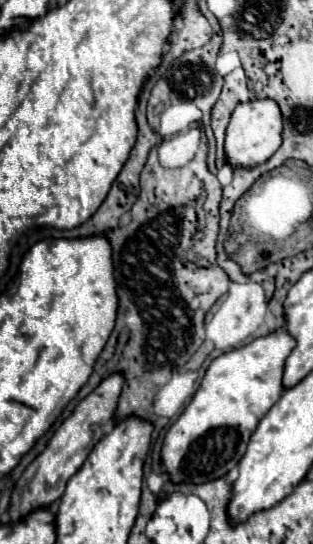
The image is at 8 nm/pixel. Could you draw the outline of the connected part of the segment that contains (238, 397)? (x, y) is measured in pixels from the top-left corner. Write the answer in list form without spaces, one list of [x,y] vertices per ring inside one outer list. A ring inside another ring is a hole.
[[[281,328],[211,362],[199,390],[163,440],[161,460],[173,482],[209,482],[239,464],[259,420],[285,390],[283,368],[293,348],[295,338]]]

